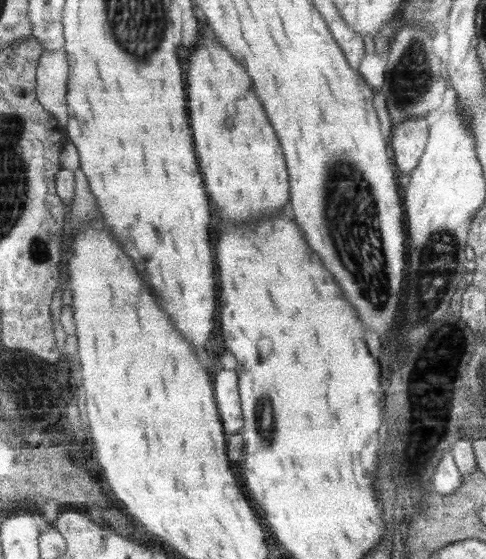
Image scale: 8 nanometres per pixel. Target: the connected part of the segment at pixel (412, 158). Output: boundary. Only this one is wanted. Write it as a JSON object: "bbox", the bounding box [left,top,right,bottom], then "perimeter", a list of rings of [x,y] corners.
{"bbox":[392,116,430,175],"perimeter":[[[416,116],[394,126],[392,148],[396,150],[396,165],[401,172],[411,175],[419,167],[428,146],[430,122],[429,117]]]}

